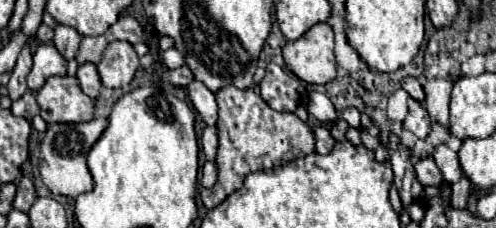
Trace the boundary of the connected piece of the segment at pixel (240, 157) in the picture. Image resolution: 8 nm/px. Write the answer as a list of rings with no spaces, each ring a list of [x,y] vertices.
[[[227,86],[227,88],[221,88],[215,96],[219,104],[219,122],[217,122],[219,180],[213,188],[201,190],[201,200],[205,208],[219,206],[231,192],[239,190],[247,174],[275,168],[315,152],[313,130],[295,114],[277,112],[269,108],[269,104],[261,98],[261,94],[255,88],[239,90],[235,86]]]

